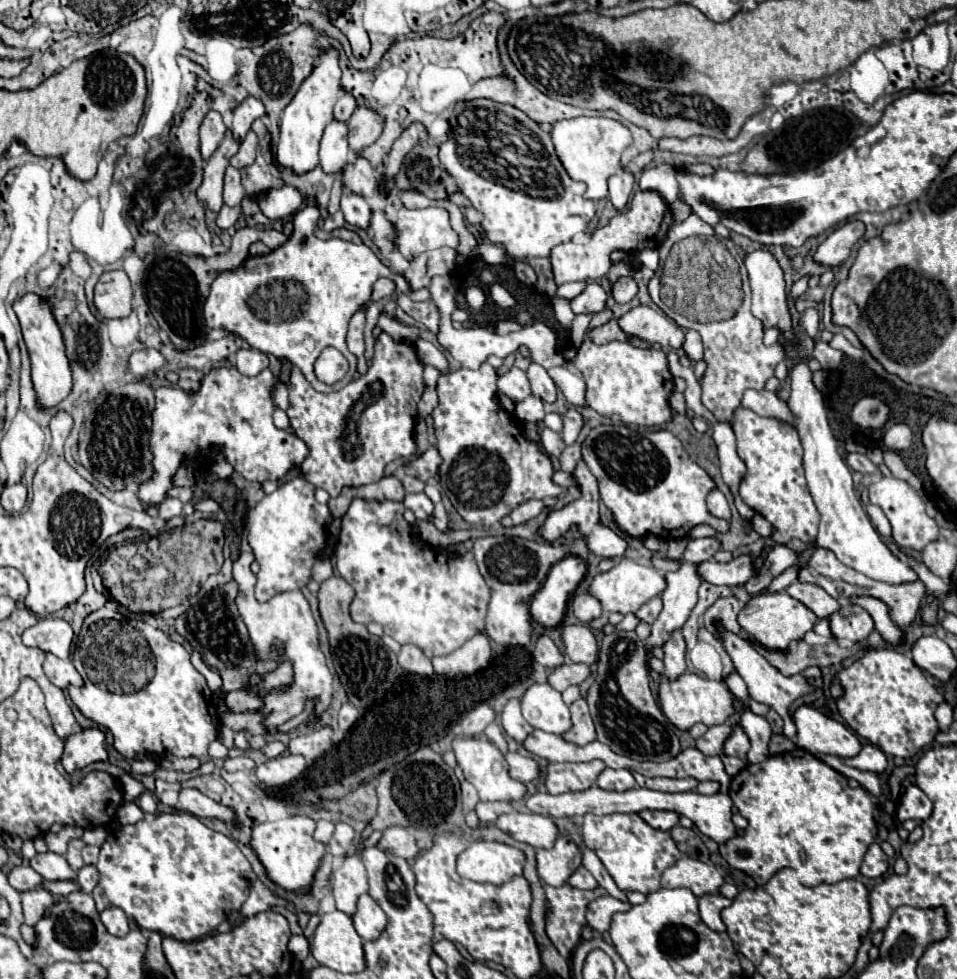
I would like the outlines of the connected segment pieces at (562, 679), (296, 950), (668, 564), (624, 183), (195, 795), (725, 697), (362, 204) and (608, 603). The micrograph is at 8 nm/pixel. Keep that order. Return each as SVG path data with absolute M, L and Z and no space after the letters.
M564 663L564 665L560 665L560 667L550 671L548 683L556 691L564 691L570 685L580 685L588 675L590 675L588 665L582 665L582 663Z
M292 935L290 943L288 943L288 949L296 959L304 961L308 957L308 953L310 953L310 943L308 943L308 939L304 935Z
M654 555L654 557L652 557L652 565L654 565L658 571L666 573L666 571L676 571L678 565L680 565L680 561L670 561L670 559L664 559L664 557Z
M622 169L622 173L612 175L610 183L610 201L614 203L616 209L624 209L632 191L634 191L634 175L628 169Z
M182 789L180 799L174 805L174 809L192 813L196 817L216 817L216 819L222 819L222 821L230 821L234 817L232 809L218 805L216 801L202 795L198 789Z
M688 671L674 681L662 681L660 689L658 689L658 701L660 701L664 715L680 731L688 731L694 723L704 723L708 727L724 723L734 713L732 699L734 697L724 683L704 679L704 677L698 677L698 675L688 673Z
M356 193L342 195L340 209L344 213L346 223L350 223L354 227L360 227L360 229L368 227L368 223L370 223L370 207L368 207L368 203L366 203L366 199L362 195L356 195Z
M620 559L616 567L592 579L588 593L600 601L606 613L626 615L626 613L636 613L646 601L650 601L652 597L658 597L664 591L664 587L666 587L666 581L654 567L634 563L632 559Z

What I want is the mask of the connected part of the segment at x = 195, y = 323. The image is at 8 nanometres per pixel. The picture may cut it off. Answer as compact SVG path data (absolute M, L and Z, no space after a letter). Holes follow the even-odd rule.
M244 227L244 229L236 231L232 245L226 253L220 253L220 255L214 255L208 259L190 257L184 253L158 253L154 257L154 261L148 265L144 285L146 285L146 299L150 305L150 311L152 311L154 319L158 321L158 325L168 333L170 341L178 349L192 349L192 347L204 343L206 331L204 331L202 307L204 307L204 301L208 297L210 283L216 279L218 273L236 267L248 255L248 247L256 239L266 243L270 249L276 249L288 241L288 237L280 231L258 231L256 233L256 229ZM190 279L196 285L190 285Z

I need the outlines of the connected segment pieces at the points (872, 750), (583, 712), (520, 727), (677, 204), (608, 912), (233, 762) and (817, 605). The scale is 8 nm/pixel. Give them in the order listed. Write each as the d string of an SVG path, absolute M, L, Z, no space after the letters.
M868 743L868 745L862 747L862 751L858 755L844 759L844 763L850 765L850 767L856 767L860 771L874 771L874 773L880 775L880 773L884 773L888 759L886 759L884 751L880 751L876 745Z
M580 697L578 701L574 701L570 705L570 713L572 713L572 729L566 731L562 739L568 739L570 743L580 743L580 747L592 743L596 739L596 733L594 733L592 717L588 713L586 699Z
M510 699L500 717L502 717L502 727L506 729L506 733L510 737L514 737L518 743L522 743L526 739L526 735L530 735L534 731L534 727L522 717L518 699Z
M676 199L670 207L672 207L672 217L674 217L674 221L676 221L676 223L684 221L684 219L690 215L690 207L688 207L686 203L678 201L678 199Z
M602 895L598 899L594 899L590 905L588 905L588 913L586 913L586 921L592 929L604 933L608 927L610 927L610 919L614 913L618 911L628 911L632 905L626 903L626 901L618 901L618 899L612 899L610 895Z
M228 757L224 761L224 769L226 771L252 771L256 767L256 763L250 757Z
M792 583L786 593L794 599L798 599L800 603L804 603L808 609L812 609L818 617L830 617L832 613L836 613L840 609L840 603L830 597L822 587L816 587L812 583Z

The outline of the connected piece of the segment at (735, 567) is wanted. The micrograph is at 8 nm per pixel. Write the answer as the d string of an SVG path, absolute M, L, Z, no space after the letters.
M738 555L730 563L716 563L714 559L706 561L698 567L698 573L712 585L742 587L756 575L756 567L750 555Z

